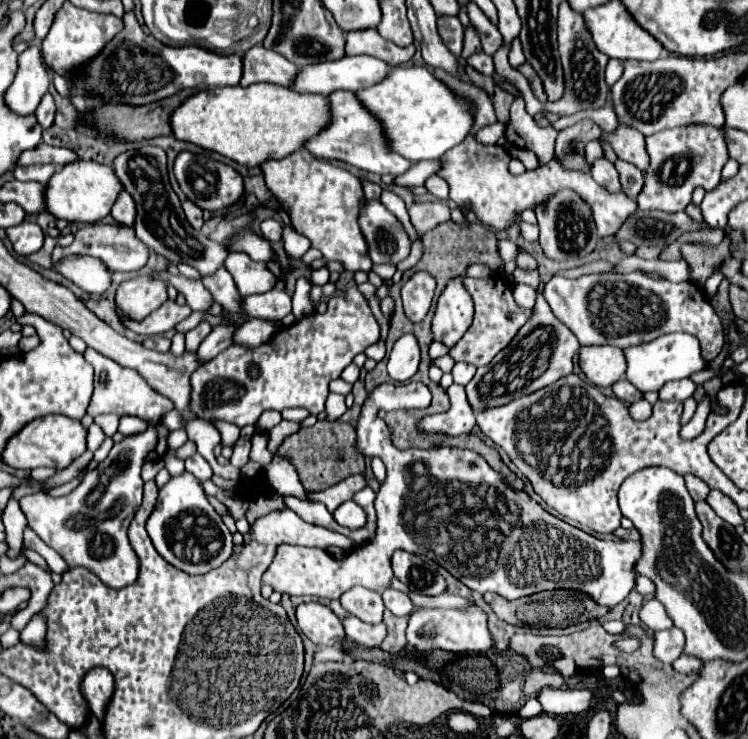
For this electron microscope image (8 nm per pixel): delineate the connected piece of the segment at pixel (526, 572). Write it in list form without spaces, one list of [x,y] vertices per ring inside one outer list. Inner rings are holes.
[[[406,381],[394,383],[394,387],[380,383],[368,393],[358,417],[356,451],[364,457],[380,457],[388,469],[388,479],[376,497],[376,537],[358,545],[344,561],[332,559],[324,549],[280,545],[272,565],[264,573],[264,583],[288,595],[318,595],[328,599],[338,599],[356,585],[384,591],[392,579],[392,553],[396,549],[406,549],[434,559],[478,593],[494,591],[506,599],[520,599],[540,591],[580,589],[600,605],[618,605],[634,589],[638,577],[638,573],[634,573],[634,563],[638,563],[642,555],[642,543],[602,541],[568,525],[542,509],[532,497],[526,497],[524,491],[510,487],[500,473],[490,469],[486,459],[470,449],[396,449],[386,423],[377,412],[426,409],[430,401],[430,389],[424,383]],[[482,485],[498,487],[498,497],[490,497],[488,491],[478,489]],[[440,499],[444,499],[444,509],[440,509]],[[462,499],[468,499],[468,509],[482,511],[482,525],[458,525],[458,505],[464,503]],[[486,507],[498,507],[498,511],[488,511]]]

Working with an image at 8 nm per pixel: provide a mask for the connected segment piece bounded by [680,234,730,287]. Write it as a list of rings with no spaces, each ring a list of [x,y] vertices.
[[[725,234],[721,243],[714,247],[708,247],[704,243],[686,243],[680,247],[684,259],[690,265],[690,281],[698,283],[700,287],[706,283],[706,279],[716,273],[714,269],[718,267],[718,263],[722,263],[730,256],[729,238]]]

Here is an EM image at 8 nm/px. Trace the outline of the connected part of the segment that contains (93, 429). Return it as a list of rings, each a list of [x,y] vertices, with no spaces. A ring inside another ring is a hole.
[[[93,423],[88,428],[88,435],[87,435],[87,450],[89,451],[96,451],[98,447],[102,444],[105,439],[104,432],[96,423]]]

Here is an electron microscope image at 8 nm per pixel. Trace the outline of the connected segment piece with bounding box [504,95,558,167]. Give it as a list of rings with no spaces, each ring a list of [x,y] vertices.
[[[518,95],[512,103],[510,109],[510,121],[506,125],[506,139],[510,145],[516,145],[520,149],[530,149],[538,157],[538,165],[550,163],[554,157],[554,139],[556,139],[556,129],[552,125],[540,127],[532,115],[526,113],[524,99]]]

